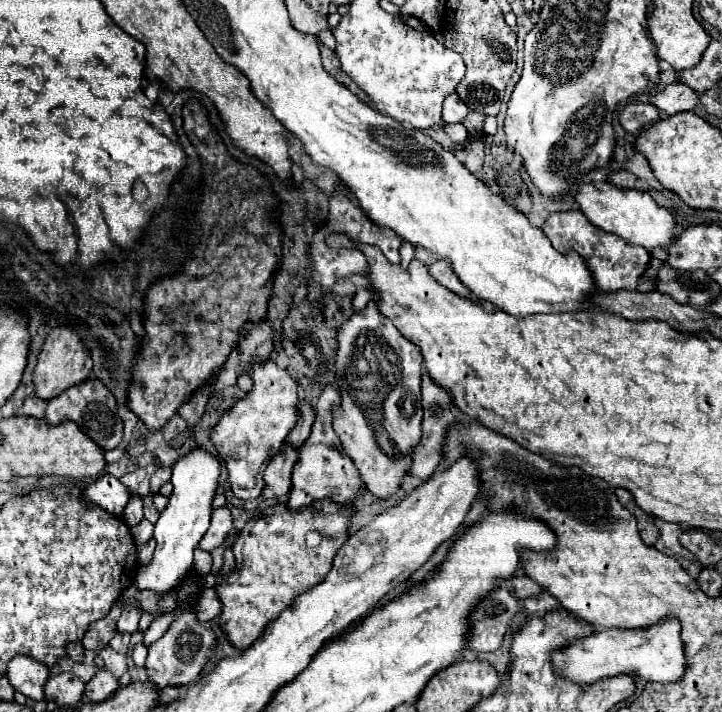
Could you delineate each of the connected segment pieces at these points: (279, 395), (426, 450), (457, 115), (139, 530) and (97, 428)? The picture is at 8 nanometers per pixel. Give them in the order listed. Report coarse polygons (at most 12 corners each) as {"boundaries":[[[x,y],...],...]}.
{"boundaries":[[[274,361],[210,431],[232,493],[264,469],[298,419],[298,383]],[[422,377],[420,445],[408,475],[426,481],[456,423],[450,393]],[[456,93],[444,99],[442,119],[446,123],[460,123],[468,107]],[[146,518],[131,528],[136,545],[146,543],[154,525]],[[98,379],[50,399],[46,421],[74,421],[104,451],[122,441],[116,399]]]}

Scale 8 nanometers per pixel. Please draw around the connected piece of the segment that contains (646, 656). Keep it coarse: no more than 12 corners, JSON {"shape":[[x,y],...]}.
{"shape":[[680,621],[596,629],[552,653],[578,685],[630,673],[688,669]]}

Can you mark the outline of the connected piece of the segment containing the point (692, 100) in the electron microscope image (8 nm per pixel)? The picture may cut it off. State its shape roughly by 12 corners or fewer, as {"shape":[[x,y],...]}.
{"shape":[[672,83],[650,97],[664,115],[692,111],[698,95]]}

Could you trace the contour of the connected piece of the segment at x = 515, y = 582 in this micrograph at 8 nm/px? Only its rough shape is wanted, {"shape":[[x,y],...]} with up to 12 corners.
{"shape":[[524,573],[512,577],[512,595],[526,599],[542,589]]}

